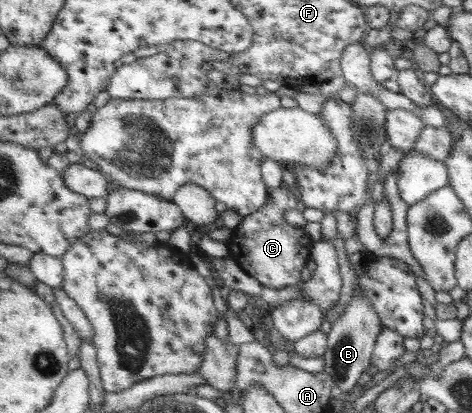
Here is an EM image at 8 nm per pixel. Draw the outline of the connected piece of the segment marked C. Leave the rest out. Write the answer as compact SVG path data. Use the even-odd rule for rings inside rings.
M282 184L267 194L266 202L252 215L243 217L224 244L228 256L247 276L259 282L261 287L279 289L289 284L298 284L305 278L305 265L310 256L312 241L302 229L295 228L284 218L287 210L302 211L305 208L297 200L296 191Z

